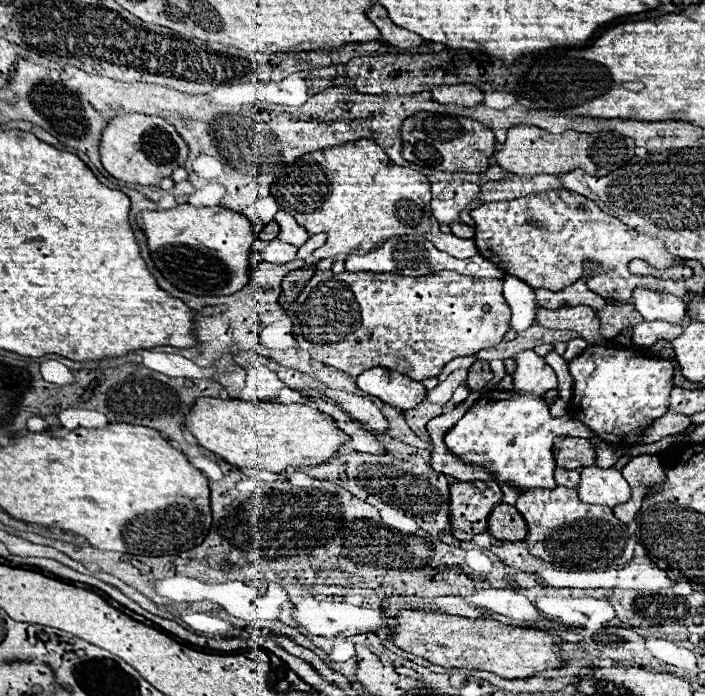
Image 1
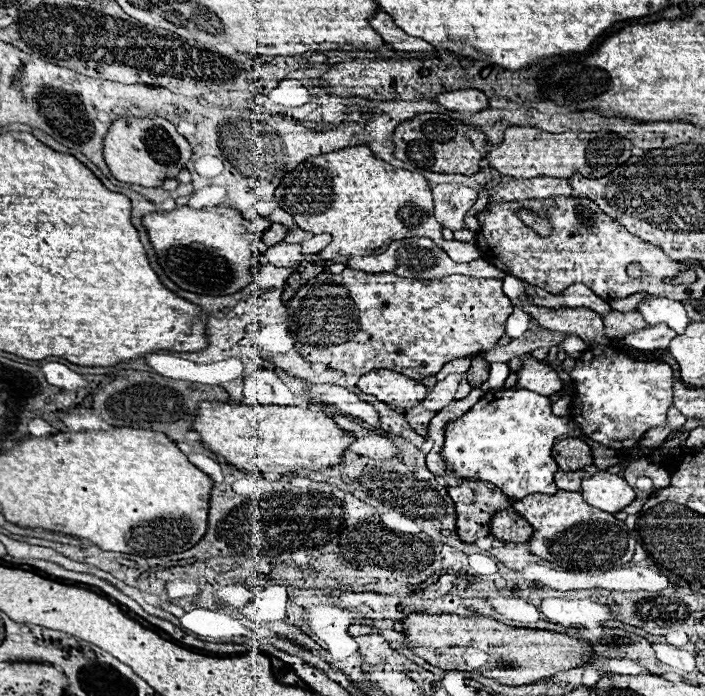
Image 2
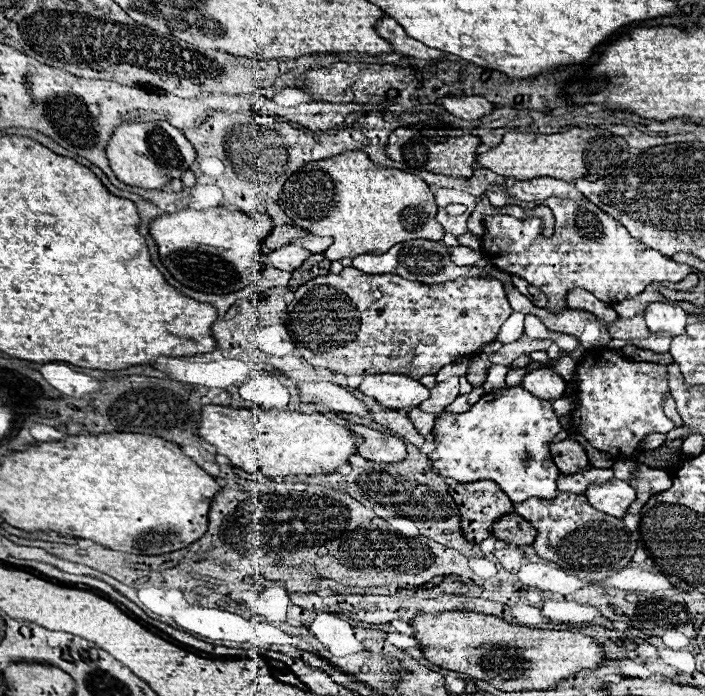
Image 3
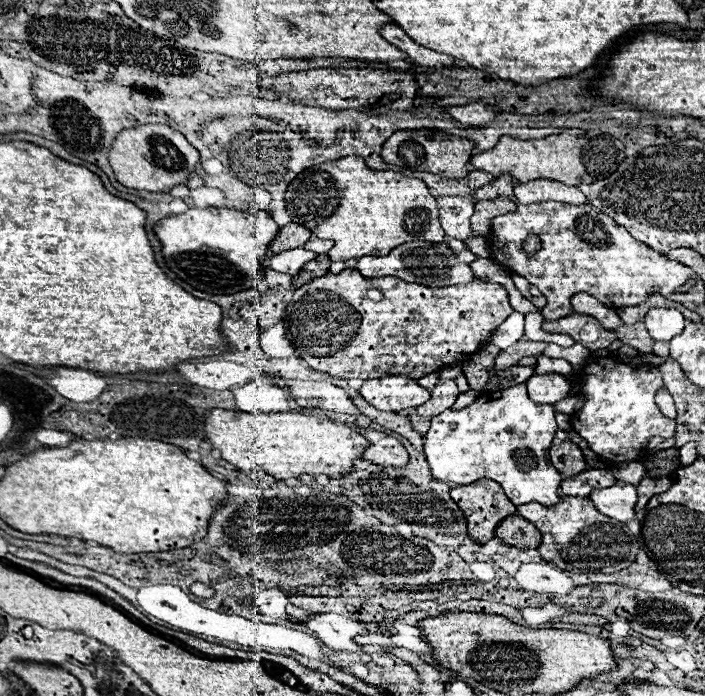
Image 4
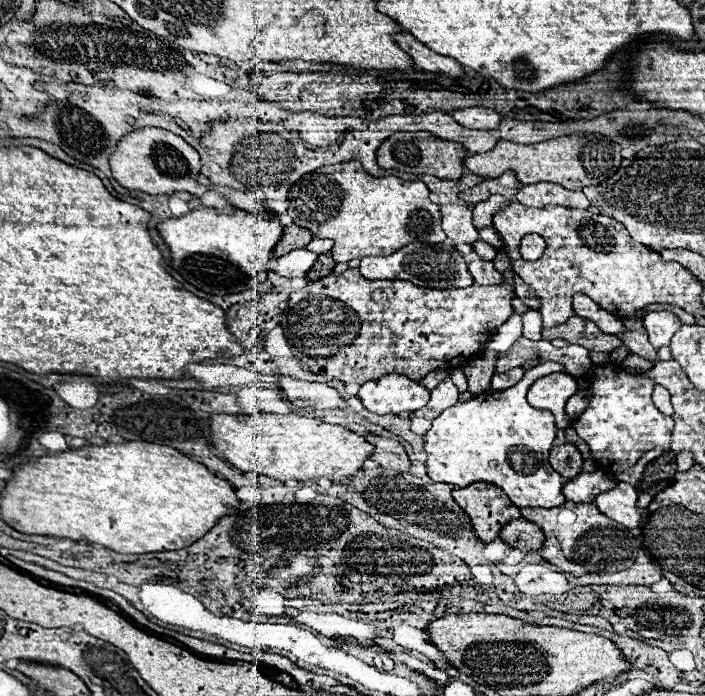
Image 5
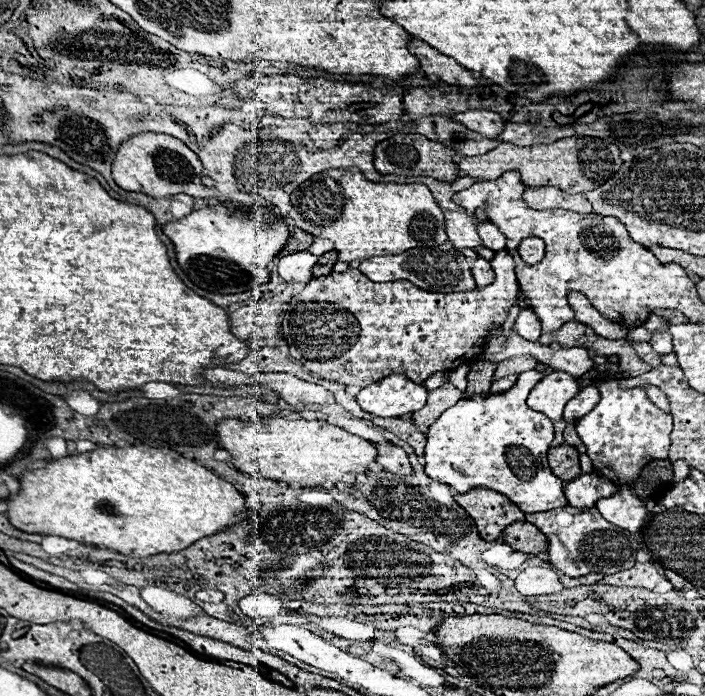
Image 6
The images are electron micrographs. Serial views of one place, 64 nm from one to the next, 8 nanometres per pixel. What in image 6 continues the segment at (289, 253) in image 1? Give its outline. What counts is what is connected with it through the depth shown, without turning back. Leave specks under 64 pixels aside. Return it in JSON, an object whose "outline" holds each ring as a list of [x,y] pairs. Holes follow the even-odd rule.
{"outline":[[[294,252],[288,254],[284,258],[280,258],[278,262],[278,274],[286,280],[286,282],[300,282],[300,284],[308,284],[312,280],[312,268],[318,264],[318,256],[310,254],[310,252]]]}

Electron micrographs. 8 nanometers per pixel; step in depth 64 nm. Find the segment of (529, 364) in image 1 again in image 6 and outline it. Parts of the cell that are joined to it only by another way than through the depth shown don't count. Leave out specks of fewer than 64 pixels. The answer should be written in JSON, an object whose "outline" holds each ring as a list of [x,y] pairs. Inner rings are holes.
{"outline":[[[552,372],[544,376],[530,392],[528,406],[546,414],[550,420],[562,420],[564,406],[580,392],[576,378],[566,372]]]}

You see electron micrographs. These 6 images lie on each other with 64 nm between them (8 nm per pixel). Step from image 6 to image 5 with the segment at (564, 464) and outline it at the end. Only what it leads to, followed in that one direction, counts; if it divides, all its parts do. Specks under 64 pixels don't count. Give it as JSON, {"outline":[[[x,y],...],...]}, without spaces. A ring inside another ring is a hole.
{"outline":[[[574,444],[552,446],[550,464],[560,476],[564,476],[568,480],[576,478],[582,472],[582,456]]]}

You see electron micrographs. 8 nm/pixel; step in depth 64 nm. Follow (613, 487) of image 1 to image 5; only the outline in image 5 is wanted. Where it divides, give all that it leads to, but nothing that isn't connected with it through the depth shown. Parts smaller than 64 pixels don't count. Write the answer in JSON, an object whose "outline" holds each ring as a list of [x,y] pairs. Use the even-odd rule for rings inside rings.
{"outline":[[[618,482],[612,492],[604,492],[602,496],[598,496],[598,500],[594,500],[594,504],[604,516],[630,530],[640,526],[642,514],[638,508],[638,494],[632,484]]]}

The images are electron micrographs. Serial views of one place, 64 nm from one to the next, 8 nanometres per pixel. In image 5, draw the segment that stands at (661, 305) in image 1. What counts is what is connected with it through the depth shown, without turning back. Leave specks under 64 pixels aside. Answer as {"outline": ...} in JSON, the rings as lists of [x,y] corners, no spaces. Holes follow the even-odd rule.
{"outline":[[[648,312],[644,316],[644,328],[654,348],[670,346],[674,332],[680,328],[680,320],[670,312]]]}

